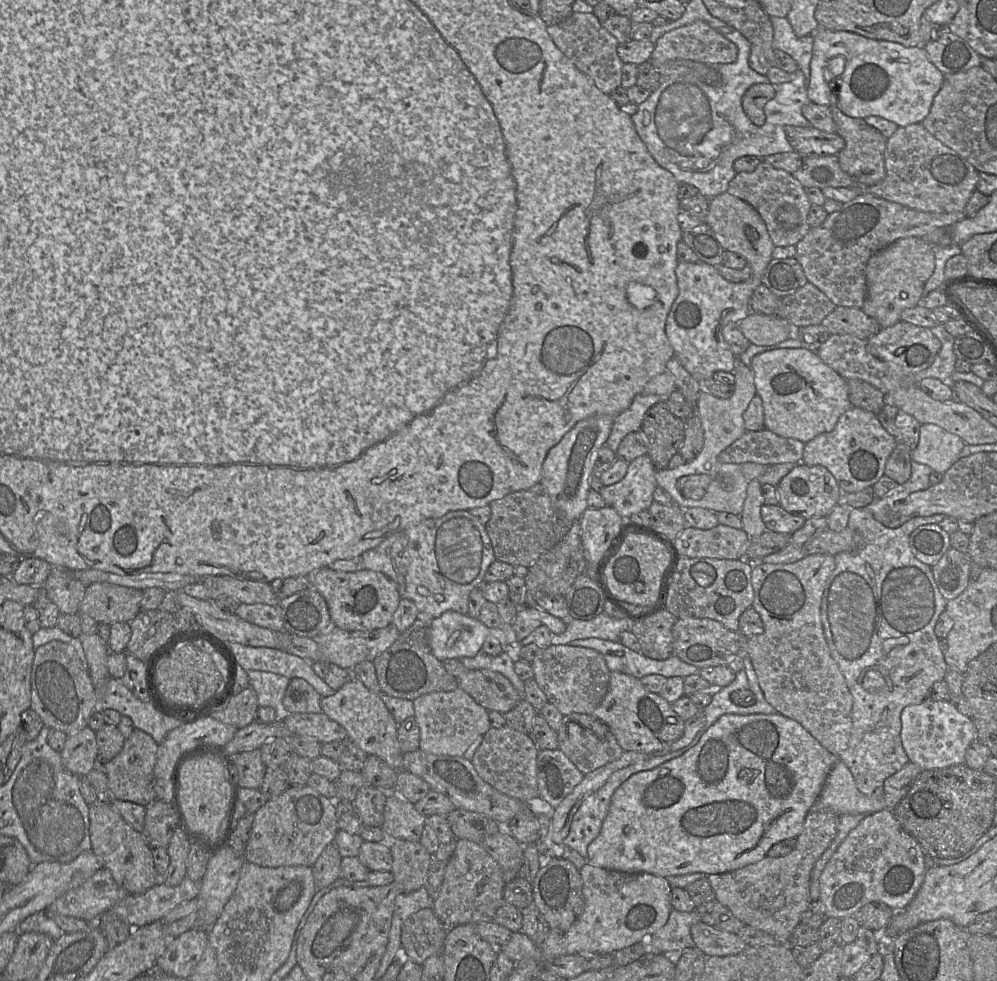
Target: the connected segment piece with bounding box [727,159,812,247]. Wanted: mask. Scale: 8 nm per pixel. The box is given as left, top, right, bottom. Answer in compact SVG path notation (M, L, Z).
M763 161L753 172L739 172L729 183L727 192L751 205L764 221L776 247L796 245L811 228L808 213L811 203L806 188L790 173Z

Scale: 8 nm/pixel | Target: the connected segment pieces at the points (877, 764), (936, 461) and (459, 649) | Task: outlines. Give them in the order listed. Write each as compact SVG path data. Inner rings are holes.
M857 508L850 509L848 528L861 537L861 546L854 551L845 551L837 554L835 557L835 569L831 573L829 579L827 580L824 593L822 596L821 602L821 621L823 625L823 630L825 634L825 639L828 644L828 648L832 658L838 664L838 667L843 674L847 687L853 698L853 707L852 707L852 728L850 734L849 746L846 750L839 753L838 760L842 761L850 770L858 790L870 797L870 798L883 798L883 783L886 778L899 771L906 763L909 762L909 759L904 751L902 746L900 732L901 732L901 712L902 710L909 705L915 705L922 703L927 699L928 691L931 686L942 679L944 679L945 674L948 670L948 666L944 659L944 641L940 640L935 632L934 628L936 622L945 610L947 600L941 594L937 584L934 580L932 568L919 561L912 553L909 538L911 533L922 525L927 524L938 524L945 518L944 514L935 514L932 516L923 516L923 517L914 517L901 526L897 528L888 528L878 522L870 511L866 508ZM868 670L877 670L880 672L884 679L884 684L882 688L875 692L871 693L865 690L862 686L862 681L864 674Z
M935 424L920 427L918 445L911 451L911 460L944 474L959 458L965 442Z
M446 611L440 617L429 620L429 645L433 655L441 662L447 659L474 657L482 649L483 642L488 636L495 637L504 649L517 648L517 639L511 626L488 628L479 619L462 615L455 611Z

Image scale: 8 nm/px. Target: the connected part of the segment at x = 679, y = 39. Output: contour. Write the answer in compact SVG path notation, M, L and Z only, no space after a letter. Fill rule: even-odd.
M697 20L662 35L654 44L650 62L657 68L674 59L692 60L708 65L728 64L737 60L738 48L735 43L712 28L708 23Z

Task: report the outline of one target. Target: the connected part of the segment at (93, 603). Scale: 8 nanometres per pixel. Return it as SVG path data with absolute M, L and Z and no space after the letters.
M109 583L89 585L79 605L79 614L87 614L98 623L130 623L140 611L143 590Z

